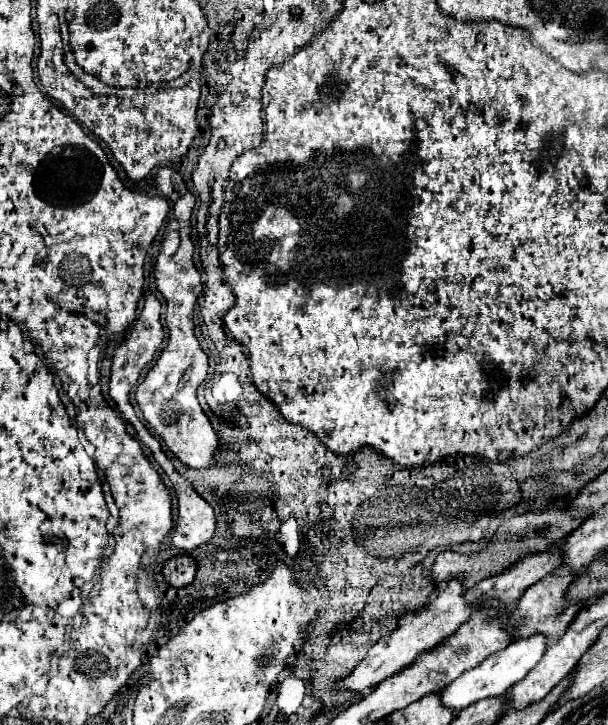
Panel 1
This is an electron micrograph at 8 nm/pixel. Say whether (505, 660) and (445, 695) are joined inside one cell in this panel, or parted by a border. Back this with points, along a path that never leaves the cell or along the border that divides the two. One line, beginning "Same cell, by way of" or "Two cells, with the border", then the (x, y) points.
Same cell, by way of (488, 676)

